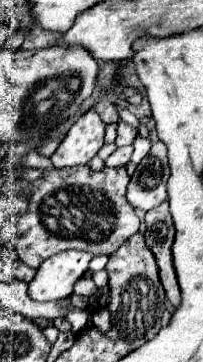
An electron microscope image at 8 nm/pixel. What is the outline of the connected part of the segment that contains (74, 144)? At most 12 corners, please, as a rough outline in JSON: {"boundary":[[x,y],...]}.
{"boundary":[[95,109],[81,115],[51,157],[53,167],[87,165],[105,125]]}

